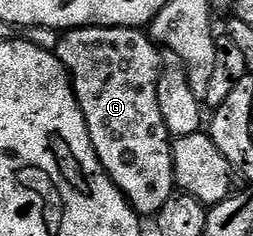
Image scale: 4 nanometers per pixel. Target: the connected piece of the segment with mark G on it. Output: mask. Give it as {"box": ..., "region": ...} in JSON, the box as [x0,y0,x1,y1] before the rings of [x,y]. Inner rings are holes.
{"box":[54,27,176,217],"region":[[[73,27],[71,31],[65,31],[60,35],[60,44],[54,54],[62,61],[62,65],[68,70],[72,78],[72,88],[76,94],[78,105],[82,109],[82,117],[86,117],[86,129],[90,129],[90,141],[94,145],[94,153],[98,153],[98,161],[106,169],[106,173],[114,181],[114,185],[128,198],[128,204],[136,210],[141,217],[154,217],[170,201],[176,187],[174,177],[174,165],[172,164],[172,144],[174,136],[166,129],[166,121],[162,121],[162,109],[158,109],[158,77],[162,66],[162,51],[157,44],[143,30],[134,27]]]}

